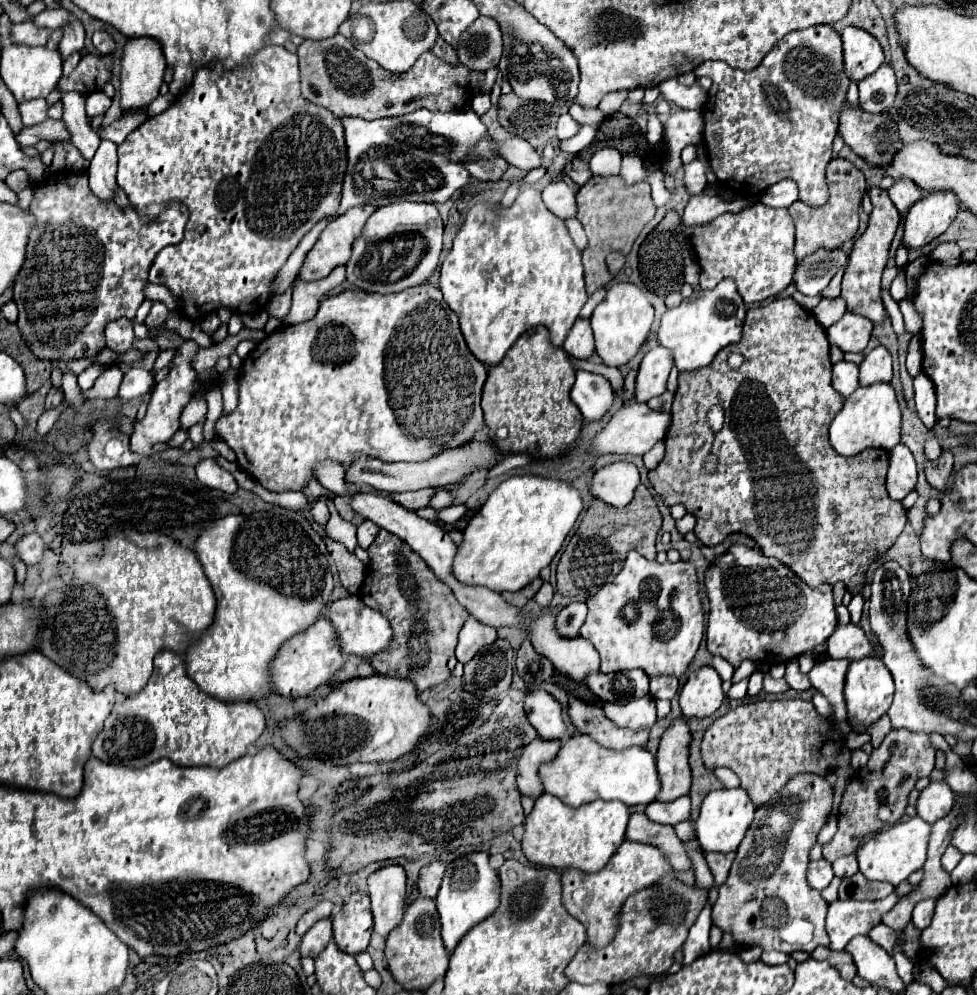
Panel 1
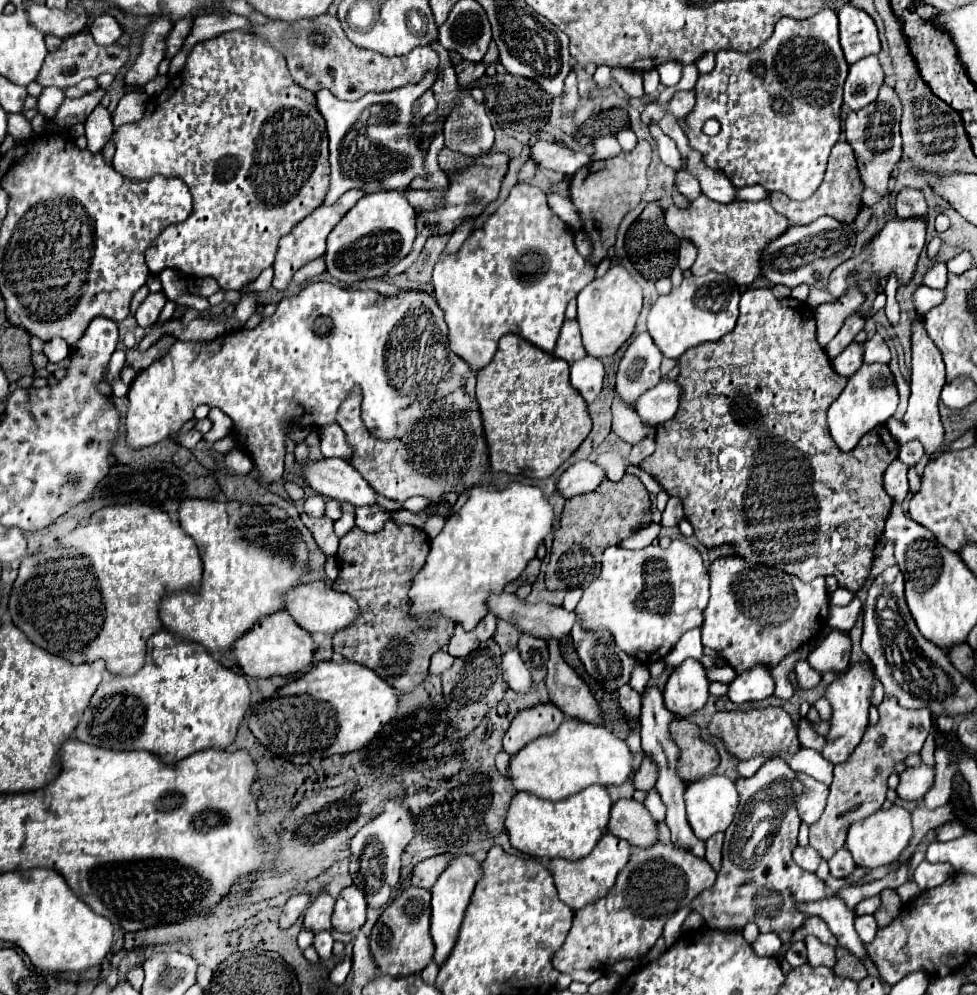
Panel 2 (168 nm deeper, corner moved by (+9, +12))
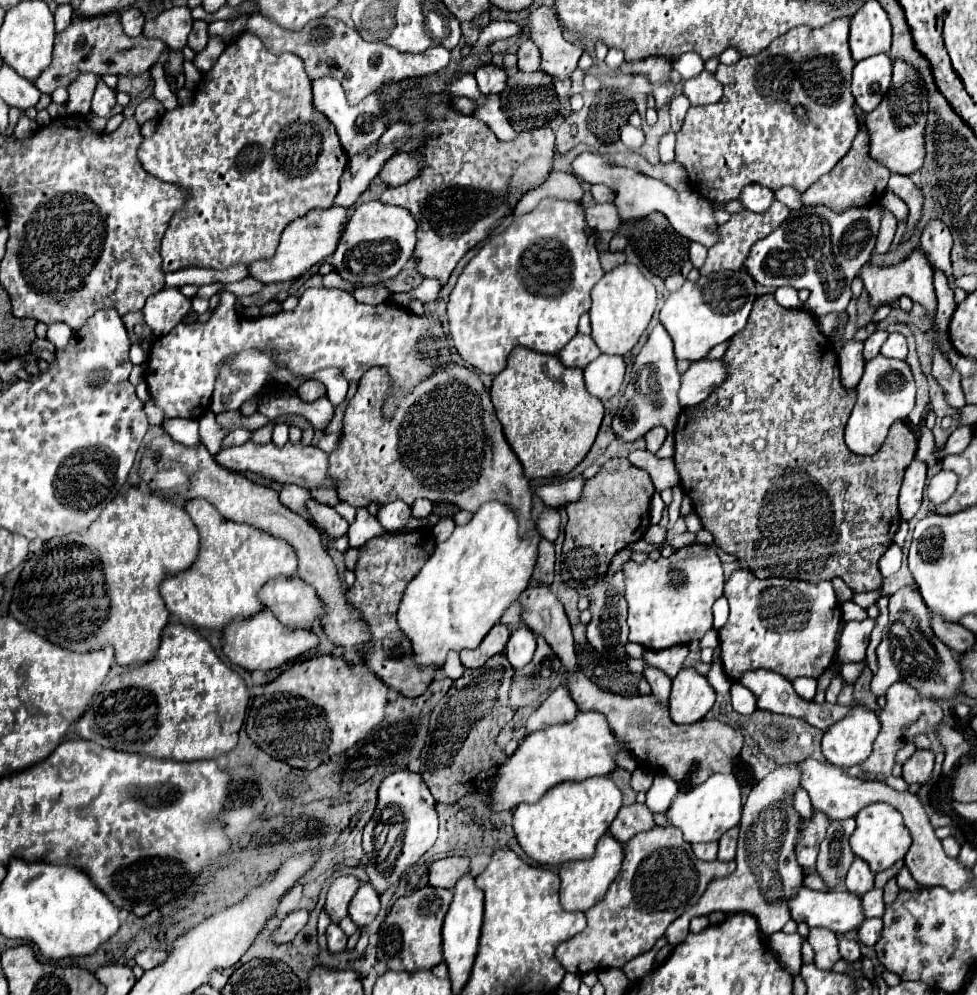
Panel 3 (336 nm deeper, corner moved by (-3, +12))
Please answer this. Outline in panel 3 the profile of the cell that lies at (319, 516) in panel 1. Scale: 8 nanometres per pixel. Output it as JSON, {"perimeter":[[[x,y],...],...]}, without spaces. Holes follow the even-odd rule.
{"perimeter":[[[308,500],[308,510],[310,510],[312,518],[316,520],[316,524],[320,528],[324,528],[332,538],[348,532],[348,522],[336,512],[336,508],[320,504],[316,500]]]}

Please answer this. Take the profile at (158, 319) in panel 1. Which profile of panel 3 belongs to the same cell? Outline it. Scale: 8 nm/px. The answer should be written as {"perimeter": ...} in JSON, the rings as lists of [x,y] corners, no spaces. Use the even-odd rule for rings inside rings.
{"perimeter":[[[166,288],[152,294],[142,310],[146,324],[156,336],[168,334],[190,312],[190,298],[182,296],[178,288]]]}

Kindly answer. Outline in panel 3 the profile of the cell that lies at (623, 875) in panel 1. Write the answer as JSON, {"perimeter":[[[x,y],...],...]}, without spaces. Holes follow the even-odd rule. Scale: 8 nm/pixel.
{"perimeter":[[[602,836],[598,840],[596,846],[596,854],[590,860],[580,860],[580,862],[564,862],[560,866],[560,880],[562,880],[562,888],[560,888],[560,904],[564,910],[570,912],[586,912],[588,908],[592,908],[594,904],[598,904],[600,900],[604,900],[608,886],[612,884],[614,876],[620,872],[622,868],[622,860],[624,860],[624,848],[622,844],[612,838],[612,836]]]}

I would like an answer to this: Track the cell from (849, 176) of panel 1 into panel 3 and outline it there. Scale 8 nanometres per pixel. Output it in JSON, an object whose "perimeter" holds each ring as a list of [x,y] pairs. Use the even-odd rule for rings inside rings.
{"perimeter":[[[860,130],[856,134],[856,140],[852,142],[852,148],[848,150],[848,156],[844,156],[844,160],[840,160],[840,164],[836,164],[836,168],[832,172],[828,172],[828,176],[822,176],[800,198],[802,198],[804,206],[828,206],[834,212],[876,206],[886,192],[888,178],[890,178],[890,172],[886,168],[880,168],[880,164],[876,164],[868,156],[868,134],[864,130]]]}

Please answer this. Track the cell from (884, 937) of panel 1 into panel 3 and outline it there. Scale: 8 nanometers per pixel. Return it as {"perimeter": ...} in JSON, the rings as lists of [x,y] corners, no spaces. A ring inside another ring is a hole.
{"perimeter":[[[868,918],[868,920],[864,920],[864,924],[860,926],[858,936],[860,936],[860,940],[862,940],[866,946],[874,946],[874,944],[878,942],[878,938],[882,936],[882,928],[884,928],[882,918]]]}

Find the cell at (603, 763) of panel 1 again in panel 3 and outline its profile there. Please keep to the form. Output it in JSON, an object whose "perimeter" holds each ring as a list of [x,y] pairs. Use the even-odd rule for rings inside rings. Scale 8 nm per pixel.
{"perimeter":[[[578,712],[572,722],[548,726],[528,734],[518,750],[498,768],[492,796],[500,808],[516,808],[522,802],[538,802],[548,790],[562,782],[580,782],[592,776],[608,776],[616,770],[620,744],[608,722],[598,712]]]}

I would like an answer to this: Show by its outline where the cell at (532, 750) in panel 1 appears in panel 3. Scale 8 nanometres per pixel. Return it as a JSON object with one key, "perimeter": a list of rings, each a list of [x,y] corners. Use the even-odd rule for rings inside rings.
{"perimeter":[[[558,686],[526,720],[524,728],[526,734],[532,734],[536,730],[544,730],[554,724],[570,722],[578,712],[576,702],[570,696],[570,690],[566,686]]]}

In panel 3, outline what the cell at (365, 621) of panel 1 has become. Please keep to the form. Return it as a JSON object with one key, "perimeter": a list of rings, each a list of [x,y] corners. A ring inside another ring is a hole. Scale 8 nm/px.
{"perimeter":[[[276,578],[260,590],[260,600],[288,628],[312,628],[326,608],[318,592],[302,578]]]}

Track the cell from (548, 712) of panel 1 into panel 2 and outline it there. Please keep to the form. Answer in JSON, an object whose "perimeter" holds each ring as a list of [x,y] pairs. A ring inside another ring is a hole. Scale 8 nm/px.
{"perimeter":[[[516,646],[508,648],[502,656],[502,676],[514,692],[528,692],[532,688],[532,676],[524,666]]]}

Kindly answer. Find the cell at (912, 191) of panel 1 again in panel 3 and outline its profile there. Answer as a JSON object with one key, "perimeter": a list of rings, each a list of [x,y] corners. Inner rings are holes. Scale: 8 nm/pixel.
{"perimeter":[[[938,218],[928,220],[920,236],[920,248],[924,248],[934,270],[942,270],[946,276],[952,274],[952,268],[950,268],[952,236],[948,226],[942,220]]]}

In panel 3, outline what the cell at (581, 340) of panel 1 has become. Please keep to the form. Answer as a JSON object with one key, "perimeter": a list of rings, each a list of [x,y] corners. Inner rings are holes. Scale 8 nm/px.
{"perimeter":[[[576,334],[558,354],[564,366],[578,366],[578,368],[584,368],[588,362],[596,360],[598,356],[600,350],[590,334]]]}

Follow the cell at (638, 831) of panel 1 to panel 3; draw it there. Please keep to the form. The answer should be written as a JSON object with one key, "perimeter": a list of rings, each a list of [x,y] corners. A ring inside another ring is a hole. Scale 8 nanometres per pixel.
{"perimeter":[[[630,804],[630,806],[622,806],[616,820],[610,826],[612,836],[618,842],[628,842],[630,838],[634,838],[640,832],[648,832],[652,830],[654,824],[654,814],[650,812],[650,808],[646,804]]]}

